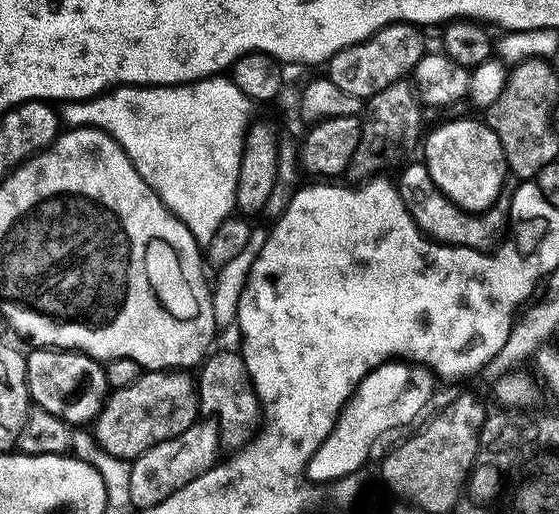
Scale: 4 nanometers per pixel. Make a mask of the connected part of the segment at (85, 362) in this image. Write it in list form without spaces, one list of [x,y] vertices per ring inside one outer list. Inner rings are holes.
[[[38,346],[33,351],[26,356],[26,385],[31,401],[37,407],[48,410],[48,414],[56,414],[56,418],[66,424],[89,425],[97,417],[108,395],[105,367],[77,350]]]

